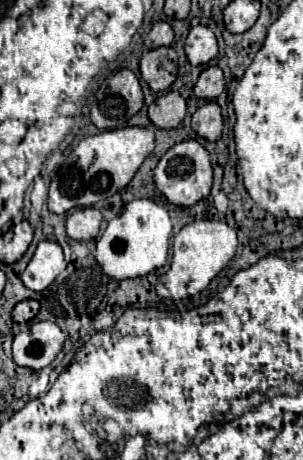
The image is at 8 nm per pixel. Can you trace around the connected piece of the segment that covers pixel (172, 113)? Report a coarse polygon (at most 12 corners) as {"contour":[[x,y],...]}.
{"contour":[[166,92],[148,108],[158,128],[178,128],[186,100]]}

